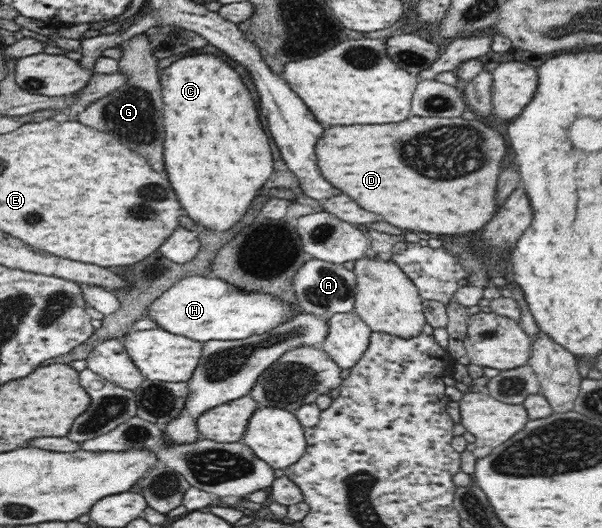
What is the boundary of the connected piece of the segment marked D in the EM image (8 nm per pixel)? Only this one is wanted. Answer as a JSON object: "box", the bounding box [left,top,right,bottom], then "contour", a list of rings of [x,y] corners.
{"box":[315,116,507,236],"contour":[[[410,116],[402,123],[371,126],[332,126],[324,129],[315,145],[322,175],[343,194],[351,196],[365,210],[379,214],[385,222],[404,232],[425,232],[431,236],[477,234],[497,212],[497,176],[507,146],[501,133],[489,124],[462,117]]]}

